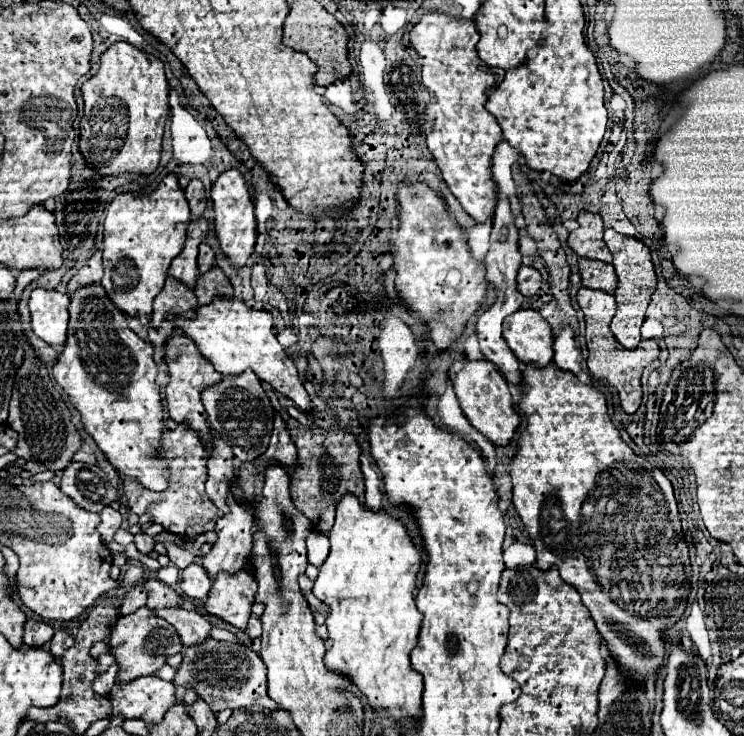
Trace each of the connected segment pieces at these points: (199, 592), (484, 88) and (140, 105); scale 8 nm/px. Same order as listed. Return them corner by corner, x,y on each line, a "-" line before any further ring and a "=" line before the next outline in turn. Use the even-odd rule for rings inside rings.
192,563
190,567
186,567
182,571
182,581
180,581
180,589
186,597
194,599
194,603
198,605
200,601
206,599
210,587
212,587
212,581
206,579
206,571
202,569
202,565
196,565
=
426,13
420,23
410,31
410,43
422,57
422,81
424,87
430,93
430,103
424,111
424,133
426,133
426,145
432,157
436,159
438,169
442,171
442,179
446,181
452,195
460,201
464,211
476,219
478,223
484,223
492,219
494,207
496,207
496,183
492,181
492,153
496,145
504,139
500,125
496,119
484,109
484,103
488,99
488,93
498,87
498,83
504,81
504,71
484,65
476,55
476,43
480,35
474,27
474,21
464,19
452,19
444,13
=
116,43
104,55
98,73
82,85
84,115
80,119
80,143
78,149
90,169
100,177
136,173
152,175
160,163
160,143
164,125
170,113
168,105
168,81
164,75
164,65
160,59
132,47
130,43

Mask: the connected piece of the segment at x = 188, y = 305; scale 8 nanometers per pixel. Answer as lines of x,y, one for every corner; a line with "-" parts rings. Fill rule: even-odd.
168,277
164,289
154,299
152,327
158,327
158,323
164,319
174,321
178,315
194,315
194,309
198,309
198,301
192,289

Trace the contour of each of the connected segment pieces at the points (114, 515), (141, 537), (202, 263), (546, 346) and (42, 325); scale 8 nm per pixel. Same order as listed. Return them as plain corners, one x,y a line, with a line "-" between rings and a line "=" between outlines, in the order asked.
106,507
102,513
100,513
100,525
98,525
98,533
102,535
104,541
112,541
114,533
118,531
120,523
122,523
122,515
118,511
114,511
112,507
=
138,533
138,535
134,535
134,543
142,555
150,555
154,551
156,541
154,541
154,537
150,537
146,533
=
200,243
200,253
198,253
198,273
204,275
206,271
212,269
212,263
214,263
214,253
212,249
206,245
206,243
=
518,309
504,319
504,339
514,355
536,367
546,367
552,361
554,335
546,319
534,309
=
34,289
28,305
34,333
50,345
64,345
68,335
70,297
60,291

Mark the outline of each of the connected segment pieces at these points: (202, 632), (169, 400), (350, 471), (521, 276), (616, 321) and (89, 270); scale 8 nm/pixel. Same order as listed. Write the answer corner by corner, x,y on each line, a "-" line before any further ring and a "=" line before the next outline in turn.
170,607
170,609
154,609
154,613
176,627
176,633
182,639
184,647
198,645
210,637
212,625
208,623
208,617
198,611
=
182,333
174,335
164,347
166,347
166,365
170,375
170,383
166,385
166,405
170,411
170,417
176,423
186,423
188,427
194,427
194,431
198,431
198,437
202,437
204,445
210,445
210,439
206,439
206,435
210,435
210,427
206,423
206,409
200,401
200,395
206,387
220,383
222,375
214,371
208,359
202,357
198,347
194,347
194,341
=
288,423
288,431
298,449
298,461
302,463
292,471
292,481
290,481
292,501
296,509
310,519
312,527
328,535
330,527
334,525
334,511
336,511
338,499
344,493
352,493
360,501
364,501
364,475
360,469
360,447
354,435
344,431
308,433
310,441
306,441
304,425
=
520,265
520,271
518,271
518,291
524,295
524,297
532,297
538,293
540,289
540,273
532,267
526,267
526,265
=
614,229
604,231
604,243
608,245
608,249
614,255
612,265
616,267
616,275
618,275
618,289
614,293
616,303
618,303
618,311
616,311
610,327
622,347
634,349
640,343
640,327
644,323
644,311
650,303
650,295
656,289
656,273
654,273
650,249
642,241
632,239
632,237
624,237
624,235
616,233
=
96,251
90,259
88,259
88,263
70,279
70,283
68,283
68,295
72,295
72,291
78,291
78,287
84,287
84,285
90,285
90,283
98,283
100,279
102,279
102,273
104,273
104,269
102,269
102,251

